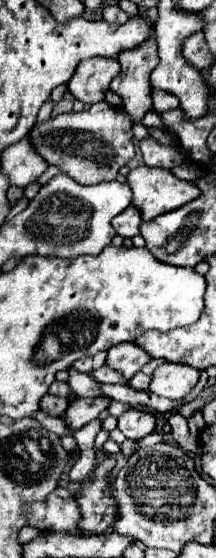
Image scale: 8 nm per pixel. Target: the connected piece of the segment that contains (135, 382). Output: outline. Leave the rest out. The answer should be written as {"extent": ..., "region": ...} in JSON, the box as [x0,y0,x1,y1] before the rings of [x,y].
{"extent":[128,360,160,390],"region":[[[152,360],[146,368],[142,368],[138,374],[134,374],[132,378],[130,378],[130,382],[128,382],[128,386],[130,388],[134,388],[134,390],[148,390],[148,386],[150,386],[150,378],[152,378],[152,370],[158,366],[160,362],[156,362],[156,360]]]}

